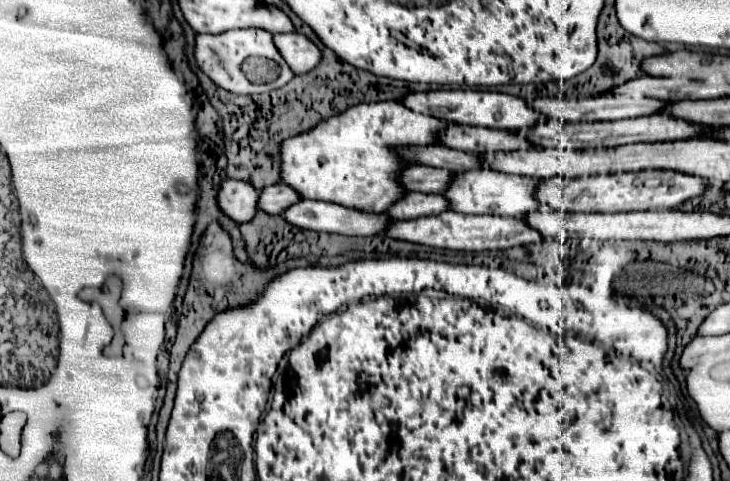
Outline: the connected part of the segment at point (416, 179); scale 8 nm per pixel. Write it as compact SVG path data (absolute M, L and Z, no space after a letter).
M413 166L411 170L401 172L401 184L415 192L429 192L429 194L443 194L451 182L455 180L457 172L433 168L433 166Z

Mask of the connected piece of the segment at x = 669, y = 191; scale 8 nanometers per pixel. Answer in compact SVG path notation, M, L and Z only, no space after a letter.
M637 170L581 178L555 176L543 180L537 194L545 204L559 212L633 212L677 208L679 204L705 194L709 186L711 186L709 180L679 170Z

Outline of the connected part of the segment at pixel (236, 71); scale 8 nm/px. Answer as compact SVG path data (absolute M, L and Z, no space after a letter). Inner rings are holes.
M245 28L245 30L229 30L223 34L197 34L197 44L195 44L195 58L199 68L221 88L233 92L233 94L261 94L261 92L269 92L275 88L285 86L287 82L291 82L295 78L293 70L287 66L287 62L283 60L283 56L279 54L275 42L273 42L273 34L261 28ZM249 56L265 56L275 60L281 66L281 76L275 82L269 84L251 84L247 80L247 76L241 70L241 64L245 62L245 58Z

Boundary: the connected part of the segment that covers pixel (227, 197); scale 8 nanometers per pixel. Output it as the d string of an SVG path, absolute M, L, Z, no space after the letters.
M223 180L217 202L221 210L237 222L249 222L257 214L259 192L249 182L241 180Z

